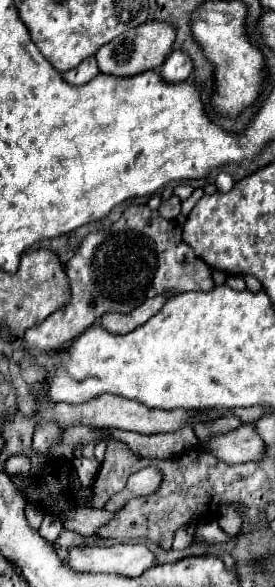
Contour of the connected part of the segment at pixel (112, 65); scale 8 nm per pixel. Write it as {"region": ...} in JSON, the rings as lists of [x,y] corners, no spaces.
{"region":[[[146,21],[138,29],[128,29],[120,37],[104,43],[96,51],[96,61],[102,73],[110,73],[116,77],[132,77],[144,71],[156,71],[172,51],[174,39],[176,29],[172,29],[172,25],[164,25],[162,21]]]}

